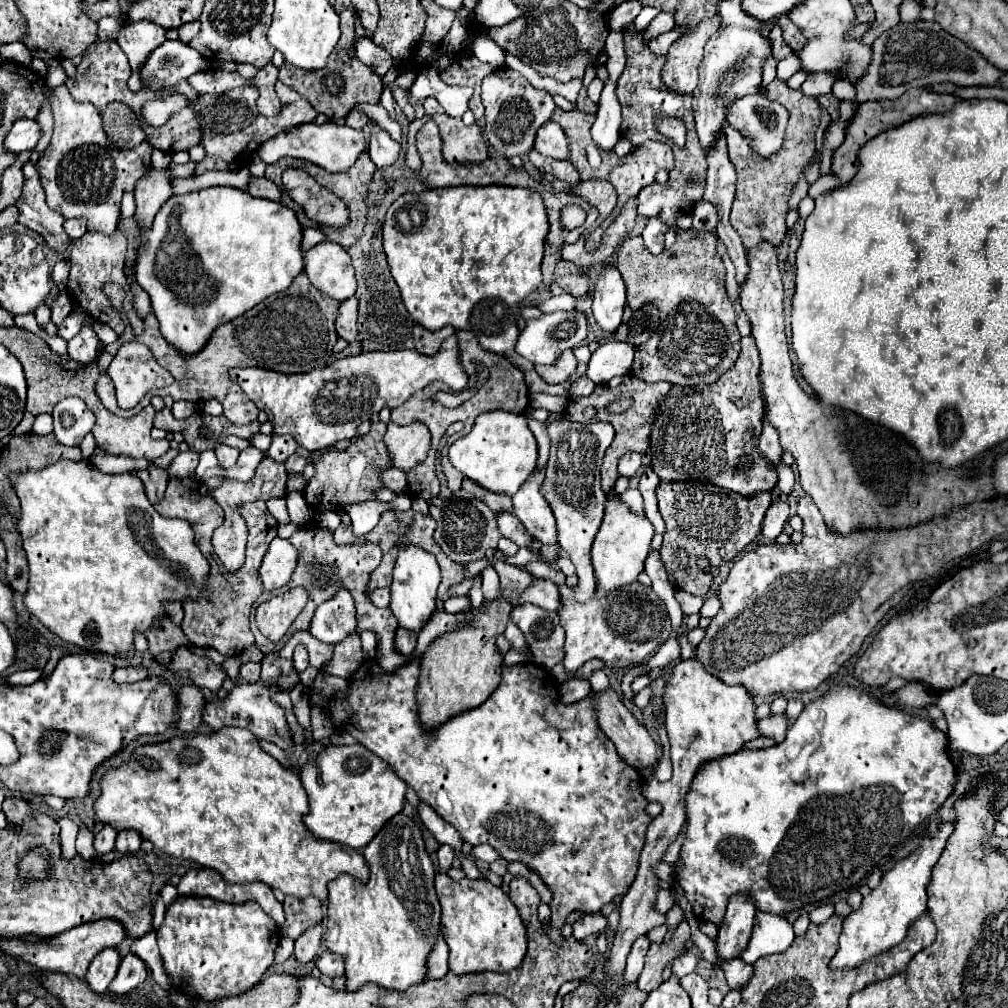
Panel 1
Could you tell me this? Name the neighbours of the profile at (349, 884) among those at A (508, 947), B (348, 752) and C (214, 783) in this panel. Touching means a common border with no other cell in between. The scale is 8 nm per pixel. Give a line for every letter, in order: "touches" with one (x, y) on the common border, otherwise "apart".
A: touches (438, 900)
B: touches (380, 829)
C: touches (351, 874)

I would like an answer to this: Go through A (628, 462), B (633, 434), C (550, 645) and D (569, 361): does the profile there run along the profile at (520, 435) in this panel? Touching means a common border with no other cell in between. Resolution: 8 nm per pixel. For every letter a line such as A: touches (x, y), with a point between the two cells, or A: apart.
A: apart
B: apart
C: apart
D: apart

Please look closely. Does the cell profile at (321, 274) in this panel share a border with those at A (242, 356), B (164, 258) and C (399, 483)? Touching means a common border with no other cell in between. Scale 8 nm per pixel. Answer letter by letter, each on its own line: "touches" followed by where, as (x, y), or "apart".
A: touches (318, 289)
B: touches (303, 261)
C: apart

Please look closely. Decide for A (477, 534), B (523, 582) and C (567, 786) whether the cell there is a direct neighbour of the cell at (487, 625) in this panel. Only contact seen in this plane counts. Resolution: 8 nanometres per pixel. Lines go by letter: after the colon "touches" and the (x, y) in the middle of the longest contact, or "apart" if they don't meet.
A: apart
B: touches (506, 601)
C: touches (454, 715)

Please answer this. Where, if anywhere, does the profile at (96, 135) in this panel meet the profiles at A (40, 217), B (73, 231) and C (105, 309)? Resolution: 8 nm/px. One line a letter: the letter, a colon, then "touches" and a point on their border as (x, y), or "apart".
A: touches (45, 196)
B: touches (79, 217)
C: touches (102, 233)

